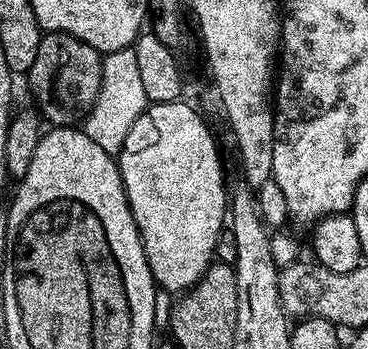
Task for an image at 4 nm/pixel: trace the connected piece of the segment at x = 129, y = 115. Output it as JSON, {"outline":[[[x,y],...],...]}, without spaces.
{"outline":[[[124,47],[118,51],[110,51],[101,61],[101,88],[95,105],[83,120],[83,129],[99,149],[108,155],[120,156],[123,141],[127,141],[127,133],[131,133],[131,125],[145,112],[149,103],[147,93],[143,93],[143,84],[139,78],[139,65],[135,62],[132,47]]]}

